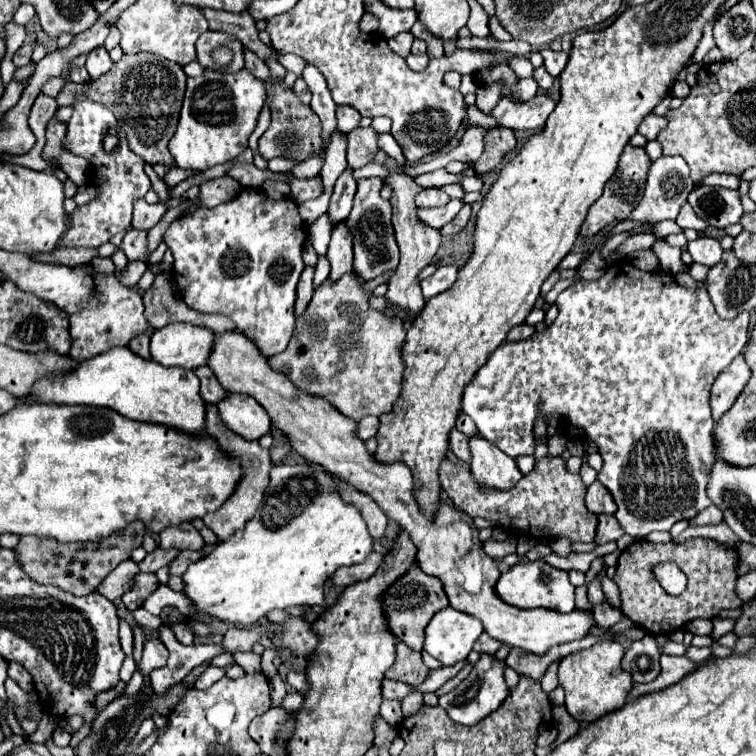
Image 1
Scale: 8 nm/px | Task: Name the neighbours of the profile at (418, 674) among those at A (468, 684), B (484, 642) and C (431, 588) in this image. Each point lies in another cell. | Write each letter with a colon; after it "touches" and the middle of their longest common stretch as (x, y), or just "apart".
A: apart
B: apart
C: touches (409, 646)

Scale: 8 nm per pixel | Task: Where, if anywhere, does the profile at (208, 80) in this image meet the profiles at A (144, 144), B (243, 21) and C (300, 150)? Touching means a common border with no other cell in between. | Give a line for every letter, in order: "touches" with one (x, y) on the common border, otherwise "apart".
A: touches (177, 123)
B: apart
C: touches (260, 81)

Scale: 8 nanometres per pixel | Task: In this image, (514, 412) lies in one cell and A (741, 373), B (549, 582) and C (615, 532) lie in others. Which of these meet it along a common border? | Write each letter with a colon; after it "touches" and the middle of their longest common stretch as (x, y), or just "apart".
A: touches (714, 382)
B: apart
C: touches (619, 524)

